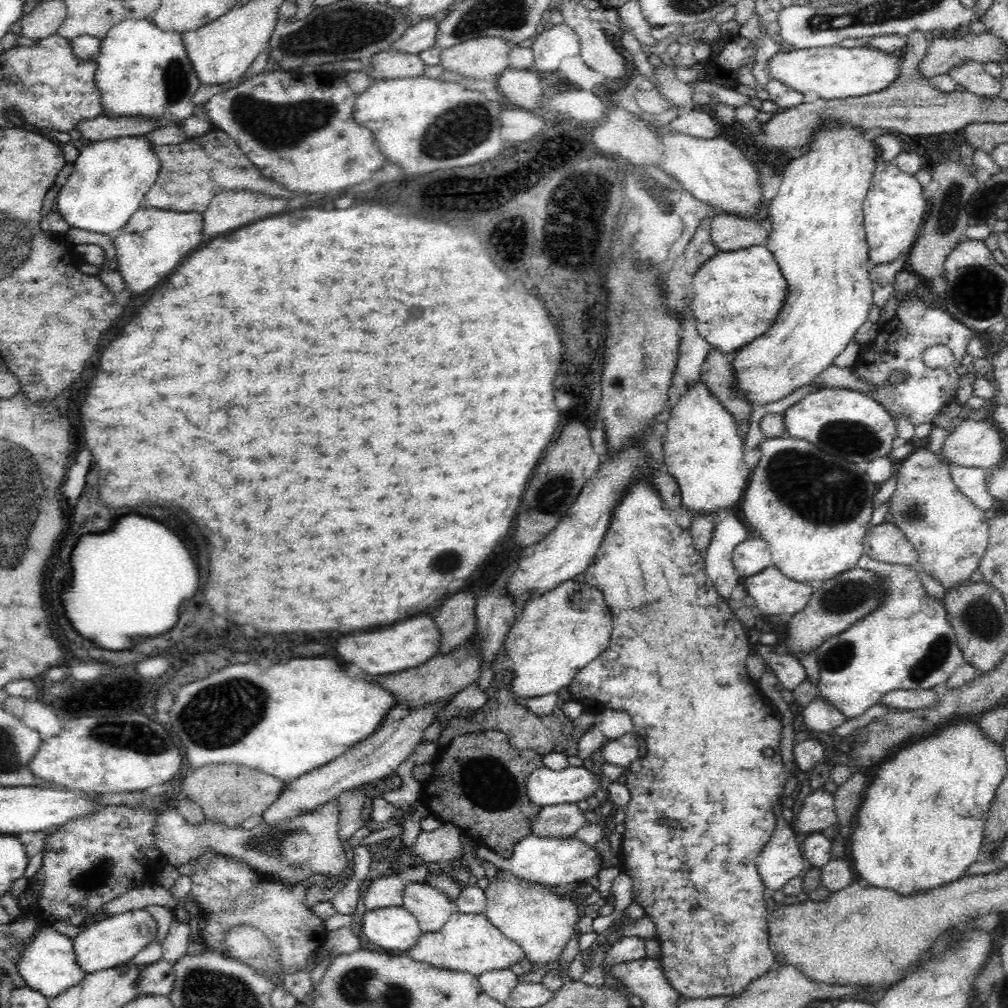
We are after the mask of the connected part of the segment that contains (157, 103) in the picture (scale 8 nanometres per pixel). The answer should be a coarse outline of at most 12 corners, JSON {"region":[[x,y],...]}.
{"region":[[114,24],[100,116],[175,124],[201,86],[177,32]]}

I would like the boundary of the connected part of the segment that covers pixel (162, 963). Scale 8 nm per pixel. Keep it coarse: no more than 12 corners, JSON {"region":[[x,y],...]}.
{"region":[[164,957],[139,967],[137,996],[167,996],[173,964]]}

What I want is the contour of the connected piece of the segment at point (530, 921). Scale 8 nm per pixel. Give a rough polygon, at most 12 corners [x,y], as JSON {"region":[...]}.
{"region":[[500,871],[484,915],[533,968],[558,961],[582,914],[571,894]]}

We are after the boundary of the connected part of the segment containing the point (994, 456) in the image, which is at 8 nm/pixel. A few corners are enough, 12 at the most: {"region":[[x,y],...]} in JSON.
{"region":[[966,419],[947,434],[954,464],[991,470],[1006,446],[994,422]]}

